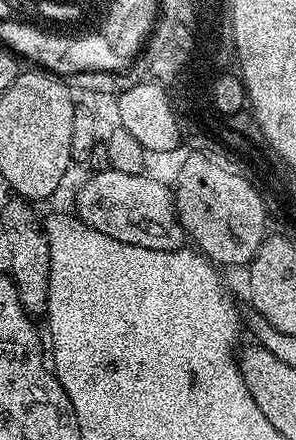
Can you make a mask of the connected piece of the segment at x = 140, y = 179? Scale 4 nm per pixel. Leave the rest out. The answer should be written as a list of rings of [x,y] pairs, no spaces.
[[[110,169],[91,172],[86,182],[78,189],[78,209],[76,215],[100,235],[108,235],[120,243],[128,243],[132,247],[144,247],[148,251],[176,251],[187,244],[186,228],[178,217],[178,208],[174,202],[174,190],[169,184],[150,177],[146,173],[136,175],[124,175],[124,171]]]

